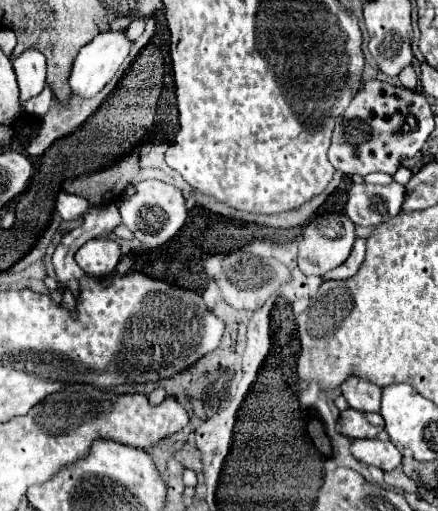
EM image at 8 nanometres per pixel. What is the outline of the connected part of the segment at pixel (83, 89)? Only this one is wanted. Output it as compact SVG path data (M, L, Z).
M112 30L98 34L92 42L82 46L78 56L72 62L72 70L70 70L70 78L68 78L72 96L76 96L76 98L96 96L110 82L110 78L116 74L116 70L120 68L120 64L124 62L124 58L130 52L130 46L132 46L132 42L128 42L124 38L124 32L112 32Z

